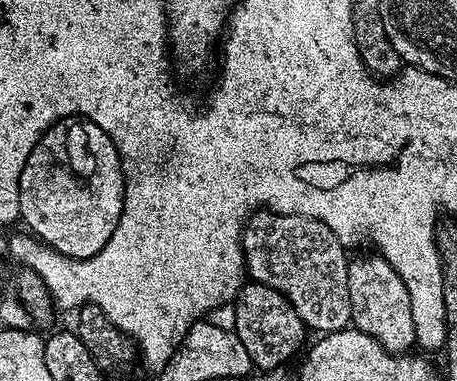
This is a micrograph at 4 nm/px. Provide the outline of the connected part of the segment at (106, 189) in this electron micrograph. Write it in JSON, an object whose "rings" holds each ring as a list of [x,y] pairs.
{"rings":[[[66,117],[49,126],[45,135],[41,135],[41,139],[29,151],[29,159],[25,159],[19,180],[22,224],[27,224],[32,229],[30,232],[47,248],[56,249],[62,257],[75,261],[97,255],[101,247],[109,243],[109,235],[117,231],[117,223],[121,219],[118,161],[114,149],[100,130],[97,123],[83,117]]]}

